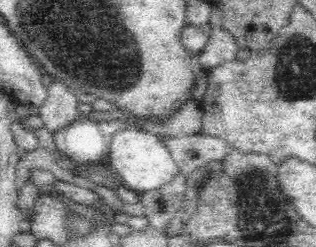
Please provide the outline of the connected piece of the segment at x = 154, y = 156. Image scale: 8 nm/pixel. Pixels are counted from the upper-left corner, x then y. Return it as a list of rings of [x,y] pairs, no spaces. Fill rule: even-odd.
[[[132,126],[120,128],[112,134],[106,166],[120,178],[124,188],[128,188],[130,192],[140,192],[140,194],[168,184],[176,172],[176,162],[170,148],[156,136],[136,130]]]

